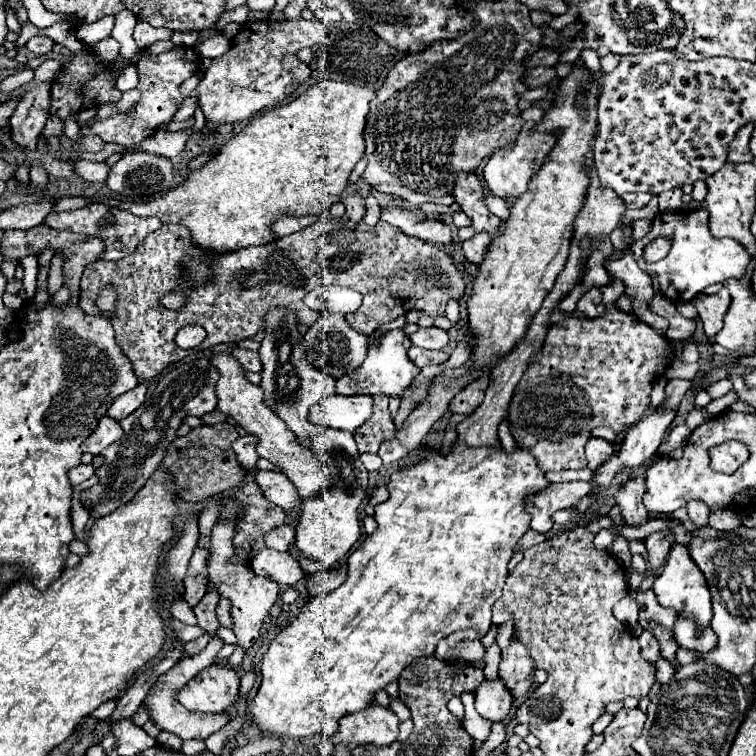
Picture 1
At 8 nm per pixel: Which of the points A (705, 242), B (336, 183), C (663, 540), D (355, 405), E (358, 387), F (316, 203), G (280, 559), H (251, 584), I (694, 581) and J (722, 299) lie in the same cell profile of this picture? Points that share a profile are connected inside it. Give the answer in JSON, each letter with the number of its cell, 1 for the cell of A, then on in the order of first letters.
{"A":1,"B":2,"C":3,"D":4,"E":5,"F":2,"G":6,"H":7,"I":8,"J":9}

